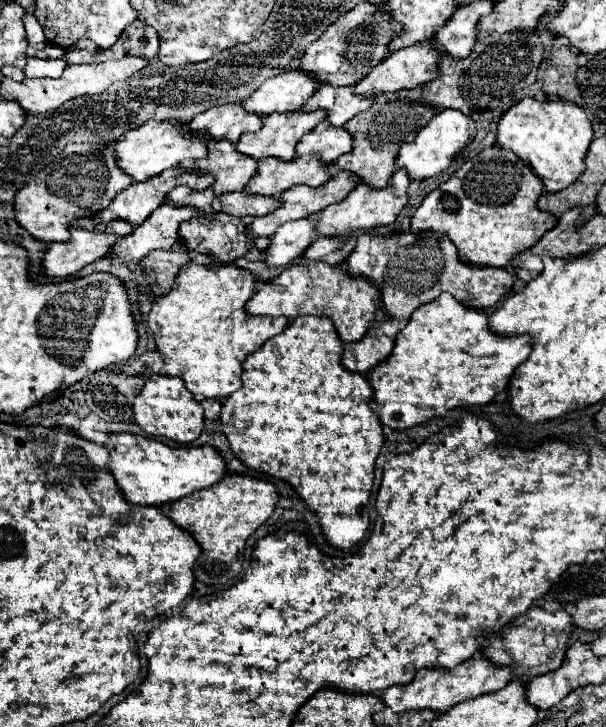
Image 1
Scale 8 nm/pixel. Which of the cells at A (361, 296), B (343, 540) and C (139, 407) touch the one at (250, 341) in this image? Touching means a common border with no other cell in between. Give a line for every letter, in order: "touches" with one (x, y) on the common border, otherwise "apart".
A: touches (262, 315)
B: touches (254, 351)
C: touches (184, 384)

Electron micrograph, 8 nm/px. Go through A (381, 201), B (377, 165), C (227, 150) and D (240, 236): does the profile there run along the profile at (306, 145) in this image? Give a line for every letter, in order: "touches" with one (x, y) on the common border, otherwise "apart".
A: apart
B: touches (349, 150)
C: apart
D: apart

